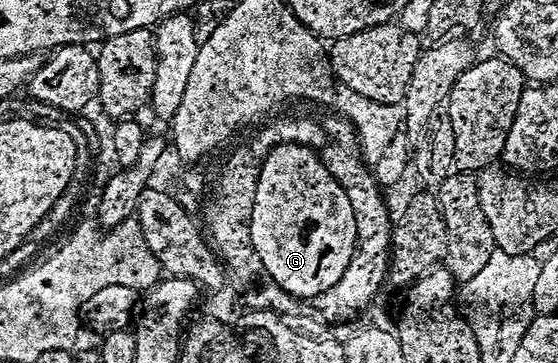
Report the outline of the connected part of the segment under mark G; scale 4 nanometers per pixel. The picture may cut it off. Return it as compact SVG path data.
M296 143L277 145L263 159L253 197L250 229L251 247L262 270L267 270L266 278L281 290L306 301L314 300L314 295L315 298L322 296L329 285L334 285L341 273L345 273L345 265L349 265L349 257L355 252L357 221L353 221L353 209L349 206L349 197L345 197L345 189L341 189L312 148Z

